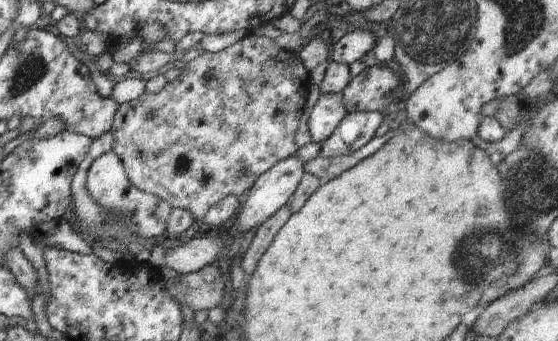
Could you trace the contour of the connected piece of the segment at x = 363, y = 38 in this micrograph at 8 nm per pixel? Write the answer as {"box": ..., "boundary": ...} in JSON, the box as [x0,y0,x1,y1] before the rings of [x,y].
{"box":[329,30,377,65],"boundary":[[[366,30],[350,32],[332,44],[329,58],[338,64],[350,65],[371,53],[376,42],[377,39],[374,38],[372,32]]]}

